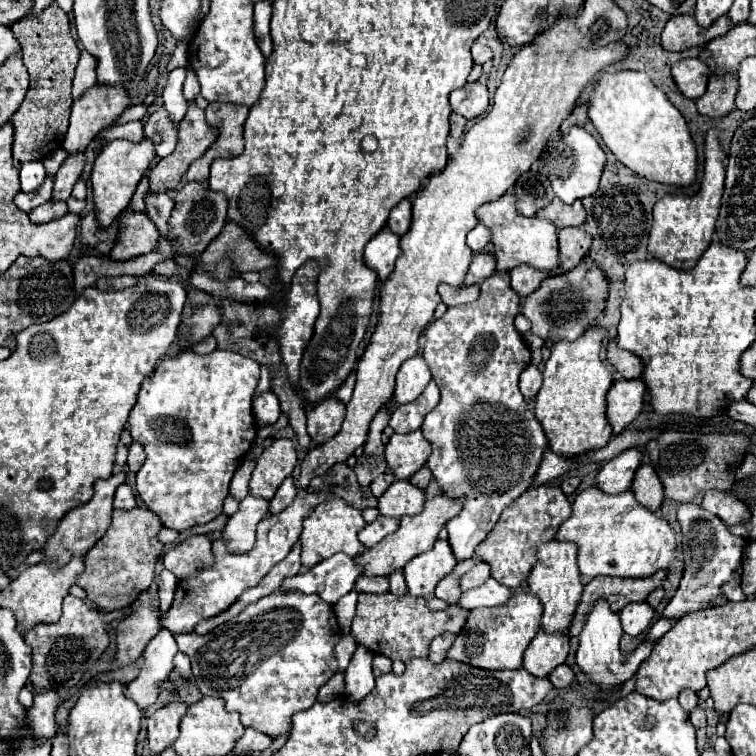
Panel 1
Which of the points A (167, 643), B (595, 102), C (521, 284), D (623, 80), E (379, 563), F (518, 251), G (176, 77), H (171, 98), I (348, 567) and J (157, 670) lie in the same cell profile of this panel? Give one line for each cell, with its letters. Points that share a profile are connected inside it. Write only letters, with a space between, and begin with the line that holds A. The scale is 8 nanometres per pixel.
A J
B D
C
E
F
G H
I

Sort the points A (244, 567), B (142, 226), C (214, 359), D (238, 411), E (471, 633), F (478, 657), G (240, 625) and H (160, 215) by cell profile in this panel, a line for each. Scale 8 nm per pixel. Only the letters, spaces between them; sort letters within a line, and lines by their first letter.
A
B
C D
E F
G
H

